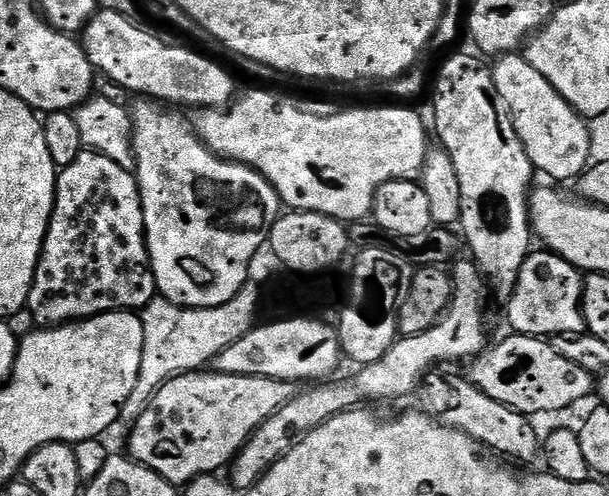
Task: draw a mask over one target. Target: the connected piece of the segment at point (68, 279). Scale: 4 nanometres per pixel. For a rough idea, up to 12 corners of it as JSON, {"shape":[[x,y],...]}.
{"shape":[[57,173],[29,290],[41,327],[158,294],[136,174]]}

